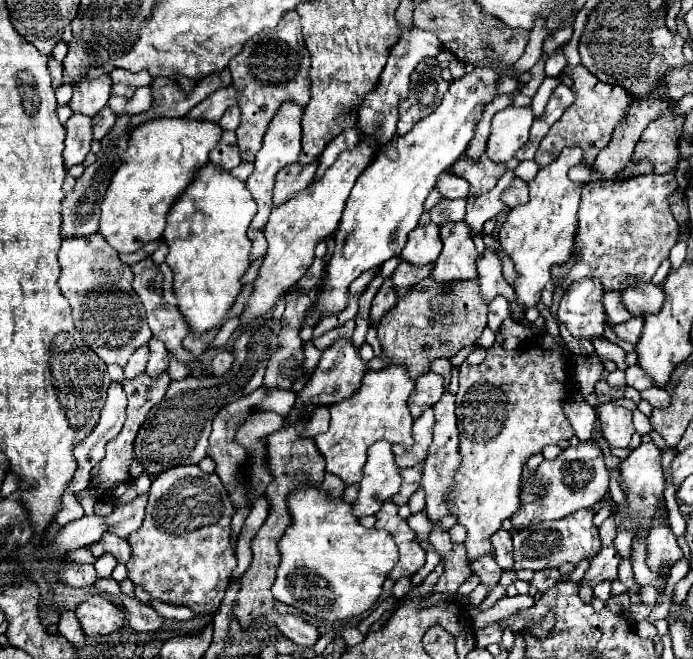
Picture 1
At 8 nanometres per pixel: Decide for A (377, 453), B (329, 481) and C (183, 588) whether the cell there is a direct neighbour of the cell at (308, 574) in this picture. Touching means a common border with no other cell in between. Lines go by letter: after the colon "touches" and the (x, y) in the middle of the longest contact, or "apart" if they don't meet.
A: touches (353, 512)
B: touches (327, 493)
C: apart

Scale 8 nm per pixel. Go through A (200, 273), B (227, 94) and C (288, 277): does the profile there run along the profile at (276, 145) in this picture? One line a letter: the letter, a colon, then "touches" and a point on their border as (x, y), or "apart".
A: touches (254, 200)
B: apart
C: touches (268, 217)

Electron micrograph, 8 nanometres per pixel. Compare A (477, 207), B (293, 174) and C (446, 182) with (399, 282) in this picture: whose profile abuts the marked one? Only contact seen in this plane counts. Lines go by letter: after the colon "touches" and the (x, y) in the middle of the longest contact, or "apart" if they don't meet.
A: apart
B: apart
C: apart

